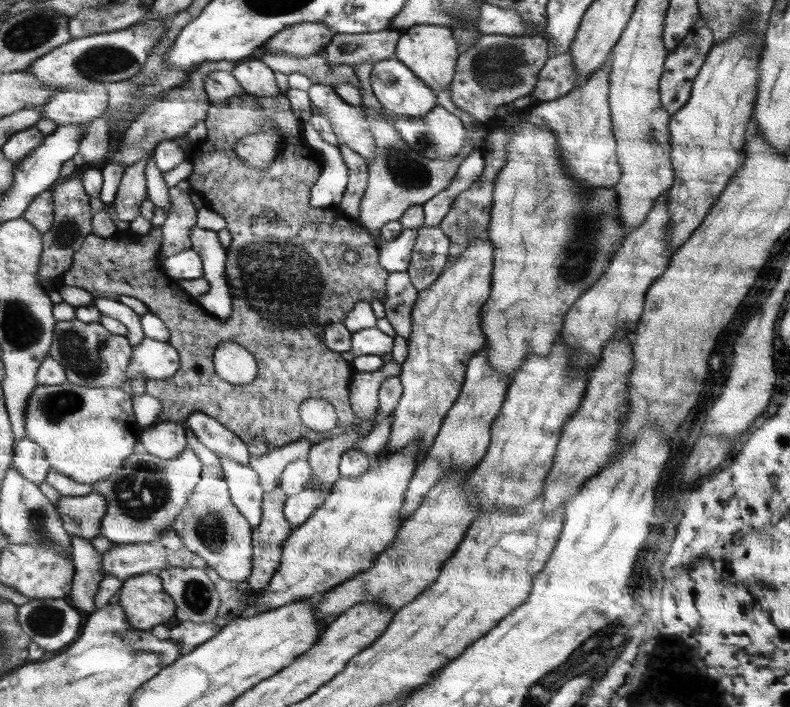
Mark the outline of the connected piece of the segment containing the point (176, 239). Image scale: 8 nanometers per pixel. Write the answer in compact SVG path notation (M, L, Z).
M176 186L168 188L168 194L170 195L168 218L159 227L162 229L160 253L165 258L191 248L190 229L196 226L198 214L189 194L184 194Z

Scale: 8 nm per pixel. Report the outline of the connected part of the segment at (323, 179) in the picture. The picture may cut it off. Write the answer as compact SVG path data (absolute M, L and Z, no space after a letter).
M309 123L302 125L302 135L310 147L324 156L320 177L310 192L310 207L337 207L346 191L349 180L349 169L342 159L337 146L330 146L320 138L319 132Z

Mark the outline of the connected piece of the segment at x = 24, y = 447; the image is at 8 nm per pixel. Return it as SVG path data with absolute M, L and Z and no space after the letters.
M28 437L14 440L12 466L27 479L40 484L51 469L43 448Z

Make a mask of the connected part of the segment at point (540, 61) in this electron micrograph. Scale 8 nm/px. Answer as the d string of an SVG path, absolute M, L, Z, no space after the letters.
M480 34L478 42L467 51L460 52L457 58L456 74L451 82L451 95L454 104L464 112L477 118L482 124L496 114L502 104L512 103L534 90L538 82L539 72L549 59L547 56L548 43L544 35L507 35Z

